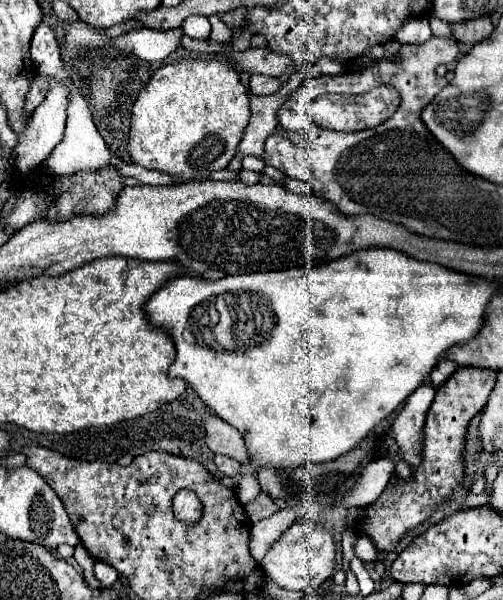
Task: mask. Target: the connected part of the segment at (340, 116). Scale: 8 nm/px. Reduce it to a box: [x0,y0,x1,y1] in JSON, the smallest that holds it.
[310,87,400,131]

